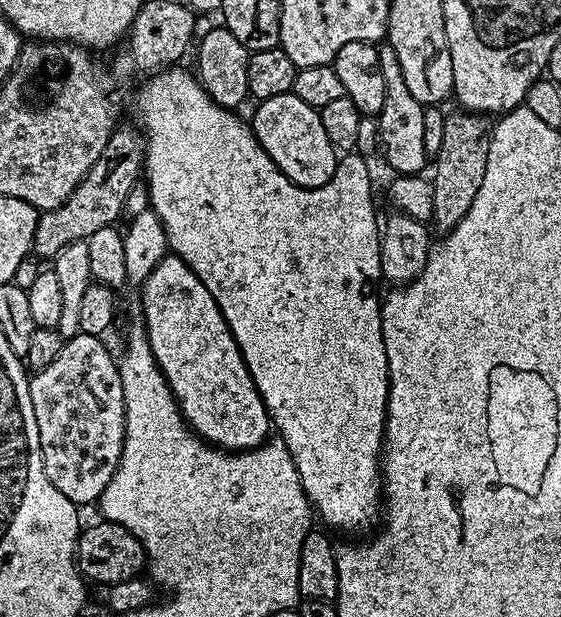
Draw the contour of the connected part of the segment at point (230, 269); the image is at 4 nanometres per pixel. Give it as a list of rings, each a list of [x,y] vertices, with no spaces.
[[[172,66],[164,68],[162,72],[152,75],[151,80],[139,93],[135,96],[135,112],[139,115],[139,120],[143,123],[141,127],[141,135],[145,141],[145,151],[143,154],[143,166],[145,169],[145,179],[148,186],[148,198],[150,200],[150,211],[157,214],[157,218],[161,218],[161,226],[165,226],[165,234],[167,235],[167,247],[174,255],[184,260],[190,268],[197,274],[197,278],[201,278],[201,282],[205,282],[205,290],[209,290],[209,294],[213,294],[213,298],[217,302],[217,306],[221,310],[221,314],[225,318],[225,322],[229,326],[229,330],[233,334],[233,338],[237,342],[237,346],[243,355],[245,366],[249,370],[249,374],[253,378],[253,382],[257,386],[257,390],[261,394],[261,398],[265,402],[267,412],[271,415],[271,423],[274,431],[277,433],[278,439],[285,442],[285,446],[289,450],[289,454],[293,458],[293,466],[297,466],[297,474],[301,478],[301,486],[305,490],[307,500],[311,504],[312,509],[327,524],[332,524],[335,528],[340,528],[343,532],[359,532],[362,528],[367,528],[375,520],[375,515],[381,512],[381,453],[383,451],[383,438],[387,426],[387,395],[389,394],[389,374],[387,373],[387,359],[385,358],[385,338],[381,334],[381,318],[383,310],[381,307],[381,296],[375,293],[375,288],[371,284],[380,283],[383,271],[381,270],[381,254],[379,253],[379,237],[381,235],[380,217],[375,217],[375,200],[371,197],[371,168],[367,165],[368,157],[363,154],[347,154],[336,163],[335,179],[330,180],[325,186],[320,188],[302,188],[293,183],[289,178],[285,178],[285,174],[281,174],[281,170],[273,162],[273,158],[269,158],[269,154],[265,154],[265,150],[261,146],[261,142],[257,142],[255,132],[251,129],[250,123],[246,119],[243,120],[232,109],[222,108],[217,102],[213,102],[210,94],[204,90],[203,85],[199,83],[194,75],[191,76],[183,69],[183,66]]]

